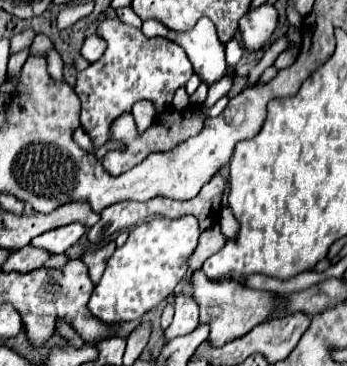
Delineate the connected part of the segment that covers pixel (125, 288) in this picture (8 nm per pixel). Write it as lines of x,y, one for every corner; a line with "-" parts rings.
156,216
136,226
126,244
116,248
110,256
108,268
90,296
88,310
104,322
122,322
140,318
150,308
158,306
186,276
188,258
198,244
198,236
200,230
194,216
182,216
178,220

